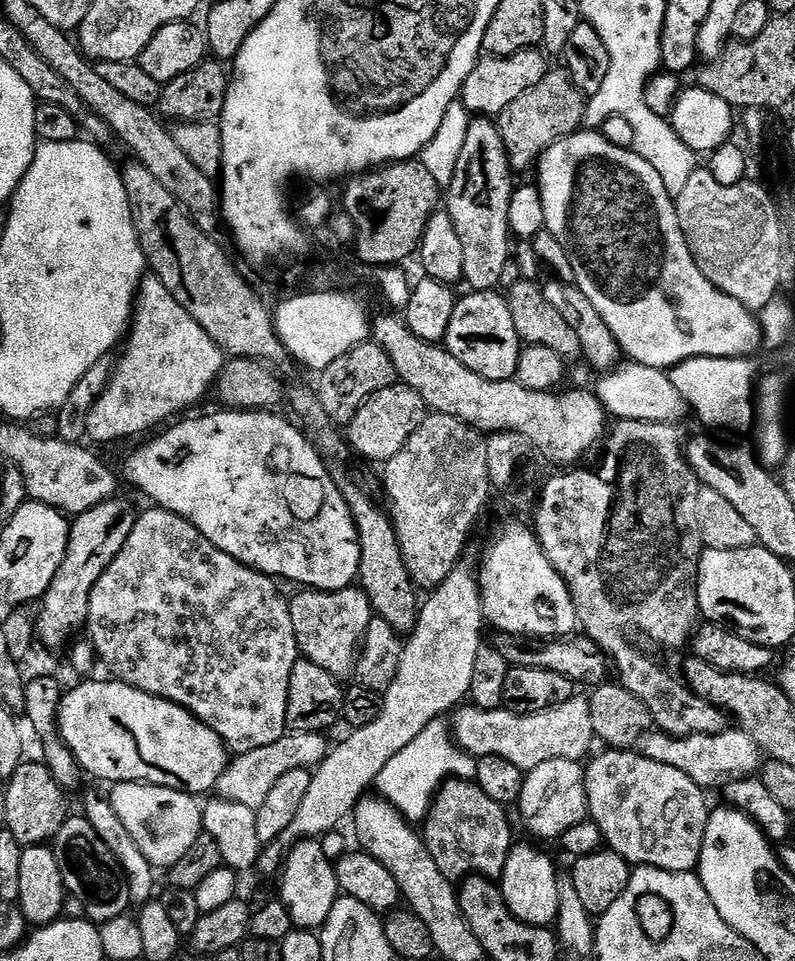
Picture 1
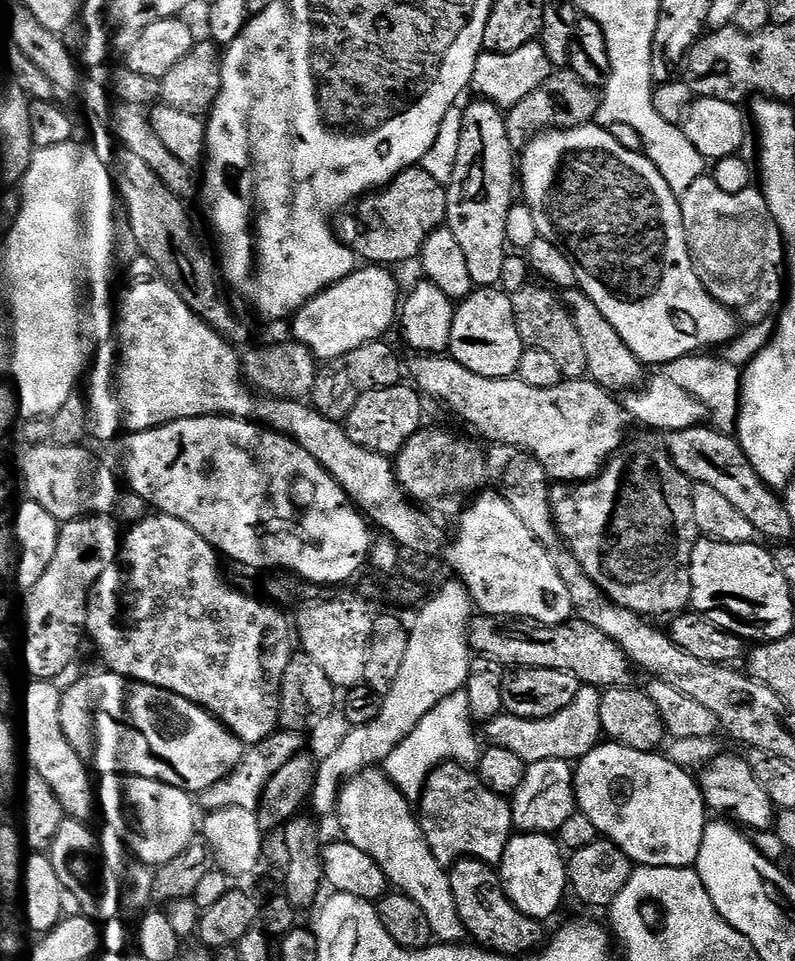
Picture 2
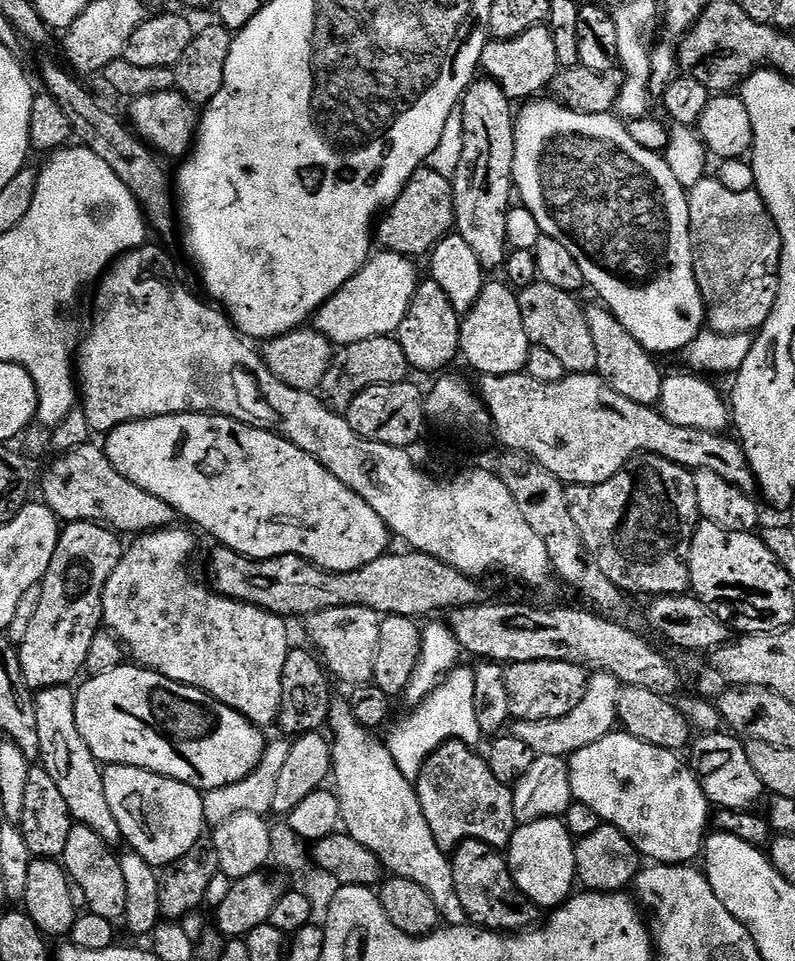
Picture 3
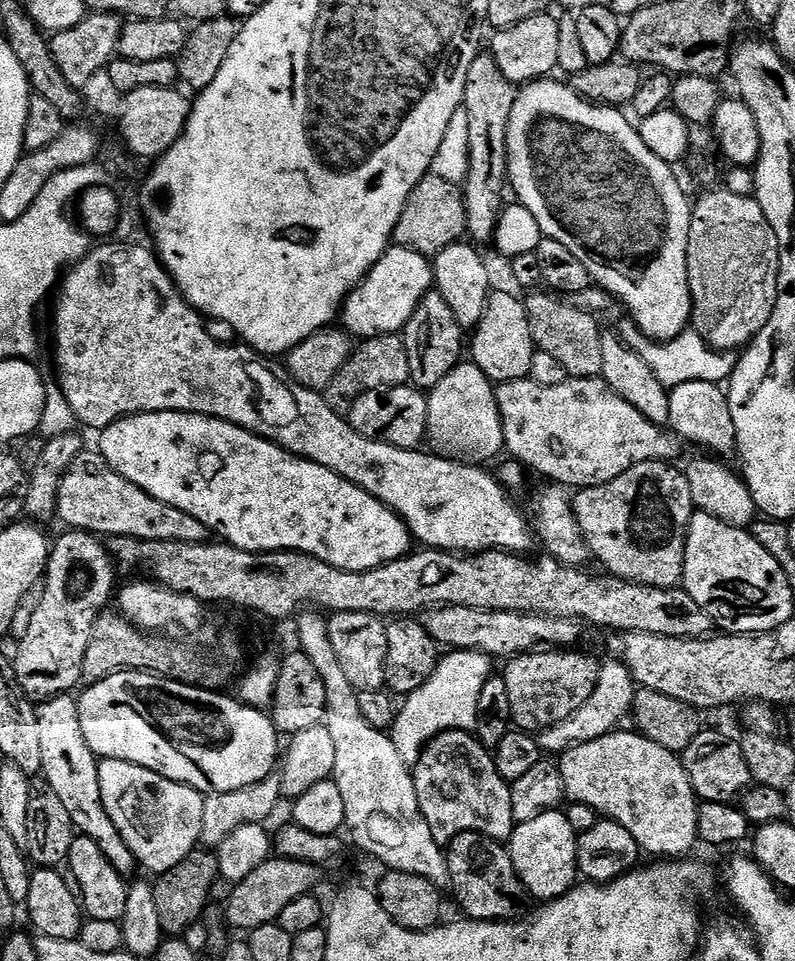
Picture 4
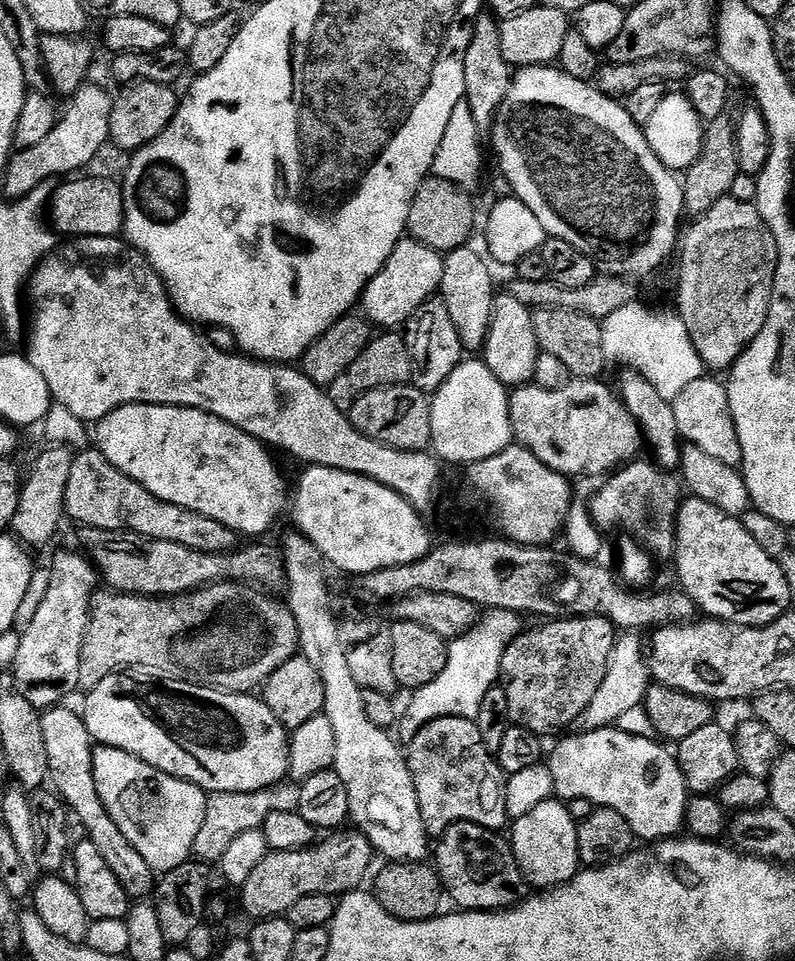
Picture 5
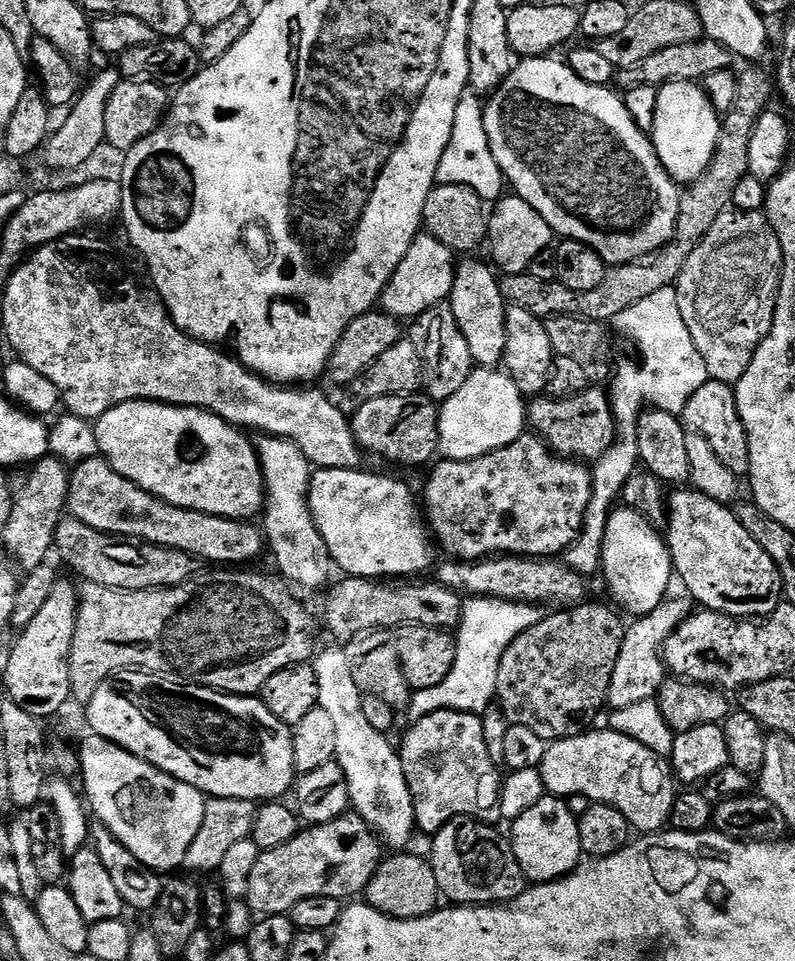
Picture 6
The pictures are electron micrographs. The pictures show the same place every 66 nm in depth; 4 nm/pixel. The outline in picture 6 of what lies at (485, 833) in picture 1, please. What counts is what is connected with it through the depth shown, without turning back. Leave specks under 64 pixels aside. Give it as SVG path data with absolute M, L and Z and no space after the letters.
M443 708L426 714L411 727L398 751L402 774L406 774L410 786L417 829L434 834L459 816L488 818L491 812L495 813L500 802L502 772L486 750L482 716Z

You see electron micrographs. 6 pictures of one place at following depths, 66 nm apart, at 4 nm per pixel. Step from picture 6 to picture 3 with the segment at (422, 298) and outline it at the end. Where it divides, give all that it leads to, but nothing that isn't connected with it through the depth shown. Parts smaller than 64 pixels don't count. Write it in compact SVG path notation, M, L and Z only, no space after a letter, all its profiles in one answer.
M377 251L364 268L358 270L358 274L354 274L354 278L338 289L332 299L316 313L315 331L328 337L336 346L399 333L402 318L406 318L406 310L410 310L410 302L421 282L412 264L415 263L409 257L397 252Z

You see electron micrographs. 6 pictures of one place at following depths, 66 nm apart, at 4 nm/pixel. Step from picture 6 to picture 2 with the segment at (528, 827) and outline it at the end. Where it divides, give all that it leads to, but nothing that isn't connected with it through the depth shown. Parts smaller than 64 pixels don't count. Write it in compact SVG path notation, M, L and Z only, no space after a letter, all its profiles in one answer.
M547 832L513 835L499 862L498 871L512 904L530 918L541 922L548 922L559 910L564 895L570 892L569 861L565 849L555 835Z

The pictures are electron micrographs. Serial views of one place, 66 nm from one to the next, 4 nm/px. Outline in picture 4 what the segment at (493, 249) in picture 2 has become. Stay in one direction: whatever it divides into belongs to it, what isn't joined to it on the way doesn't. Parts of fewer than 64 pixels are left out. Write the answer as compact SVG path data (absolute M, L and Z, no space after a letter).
M481 54L474 58L474 62L470 62L470 71L466 74L466 90L464 91L464 102L462 107L466 110L466 118L470 118L470 170L468 171L468 177L465 178L464 183L462 185L462 191L464 193L464 201L466 202L466 222L468 223L468 231L467 235L471 237L473 241L476 240L488 240L491 241L493 237L496 235L496 227L500 225L500 214L502 209L505 207L506 199L504 200L504 188L506 192L506 185L508 184L508 147L506 146L506 126L510 122L510 110L514 110L514 102L516 101L516 94L518 88L517 85L512 84L510 82L510 78L506 78L506 74L502 74L502 70L498 70L498 62L494 62L494 58L490 54Z

